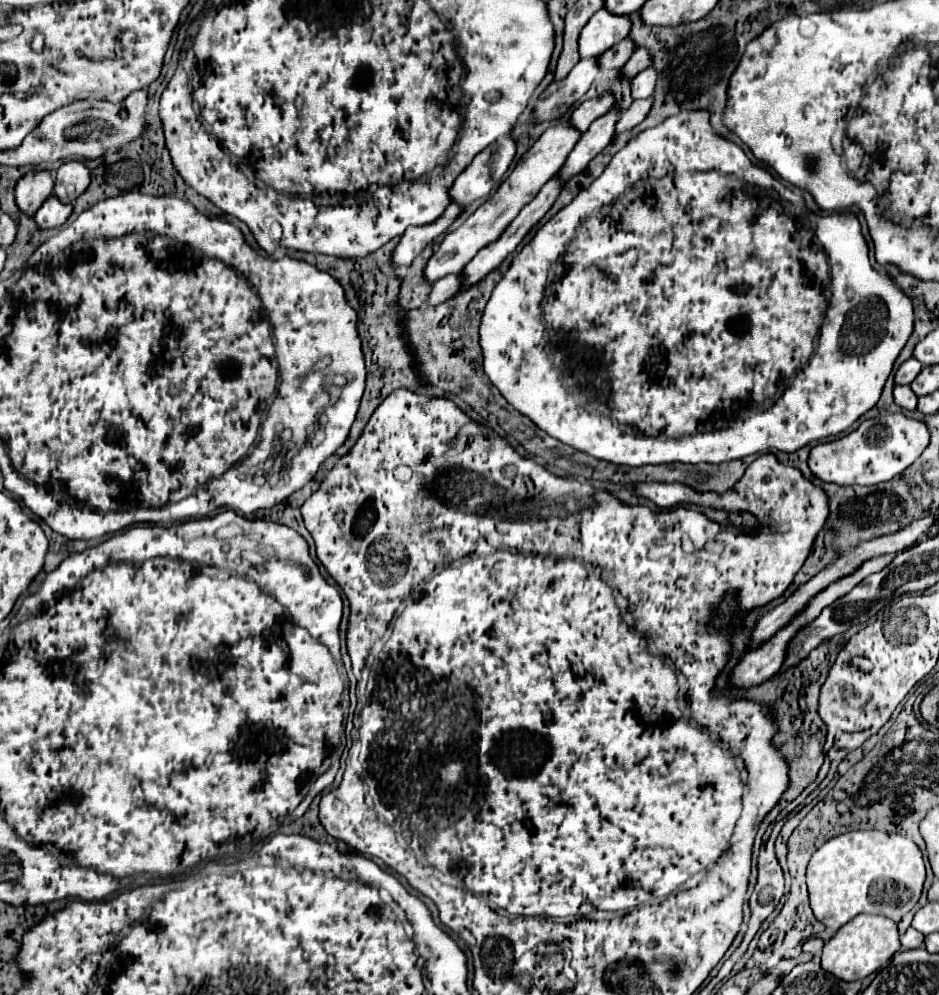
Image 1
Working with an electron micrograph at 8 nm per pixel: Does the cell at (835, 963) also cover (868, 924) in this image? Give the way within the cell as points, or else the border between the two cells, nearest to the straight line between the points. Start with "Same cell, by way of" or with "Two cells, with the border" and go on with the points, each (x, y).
Same cell, by way of (846, 947)

